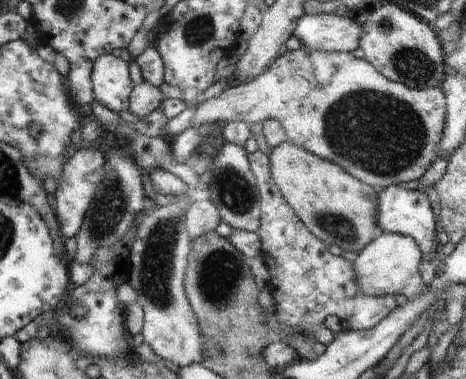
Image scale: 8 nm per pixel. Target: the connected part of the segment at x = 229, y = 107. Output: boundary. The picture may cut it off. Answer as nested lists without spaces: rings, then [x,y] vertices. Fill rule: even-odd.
[[[302,46],[297,50],[289,50],[280,55],[271,65],[256,78],[247,79],[243,83],[235,83],[229,86],[219,97],[209,98],[199,103],[192,125],[211,123],[219,120],[226,123],[235,120],[241,120],[248,125],[264,122],[268,119],[276,119],[281,122],[283,129],[286,131],[289,143],[298,145],[320,158],[329,160],[331,163],[337,164],[341,169],[350,173],[355,179],[369,184],[371,187],[383,187],[401,185],[407,181],[419,180],[420,177],[428,170],[428,167],[439,157],[439,144],[446,122],[446,99],[441,87],[417,89],[410,88],[399,82],[387,79],[376,67],[373,67],[365,58],[357,58],[351,52],[326,52],[319,50],[309,50]]]

